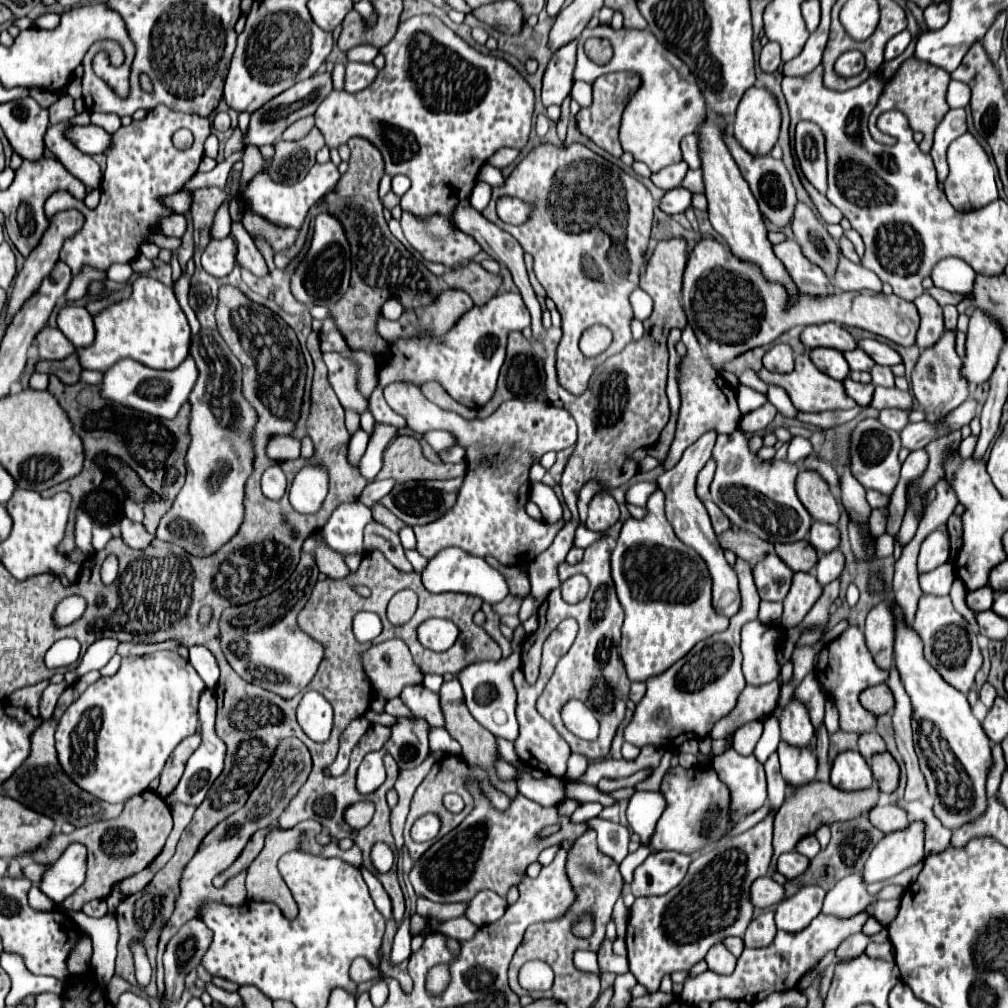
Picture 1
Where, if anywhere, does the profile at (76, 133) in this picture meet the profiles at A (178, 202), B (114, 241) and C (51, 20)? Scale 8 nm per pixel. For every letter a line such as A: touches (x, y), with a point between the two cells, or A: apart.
A: apart
B: touches (111, 145)
C: apart

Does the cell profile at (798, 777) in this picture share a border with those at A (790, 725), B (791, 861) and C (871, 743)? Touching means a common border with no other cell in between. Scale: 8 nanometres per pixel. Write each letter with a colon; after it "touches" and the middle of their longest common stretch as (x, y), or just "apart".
A: touches (793, 745)
B: apart
C: apart

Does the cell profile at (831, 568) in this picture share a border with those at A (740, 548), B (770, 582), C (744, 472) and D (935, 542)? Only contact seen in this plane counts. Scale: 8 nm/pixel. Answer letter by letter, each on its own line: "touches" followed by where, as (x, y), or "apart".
A: apart
B: apart
C: apart
D: apart

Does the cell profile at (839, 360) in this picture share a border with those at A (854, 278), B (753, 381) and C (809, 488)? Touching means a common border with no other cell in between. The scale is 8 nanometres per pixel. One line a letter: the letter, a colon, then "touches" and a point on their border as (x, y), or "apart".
A: apart
B: apart
C: apart

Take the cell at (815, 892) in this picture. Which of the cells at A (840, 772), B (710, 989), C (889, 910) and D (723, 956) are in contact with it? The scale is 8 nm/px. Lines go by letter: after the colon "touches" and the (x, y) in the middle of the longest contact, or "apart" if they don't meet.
A: apart
B: touches (801, 929)
C: apart
D: apart

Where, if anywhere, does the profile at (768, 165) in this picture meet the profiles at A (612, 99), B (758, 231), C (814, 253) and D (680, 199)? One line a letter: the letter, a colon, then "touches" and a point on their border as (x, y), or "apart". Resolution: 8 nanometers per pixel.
A: apart
B: touches (742, 175)
C: touches (794, 210)
D: apart

